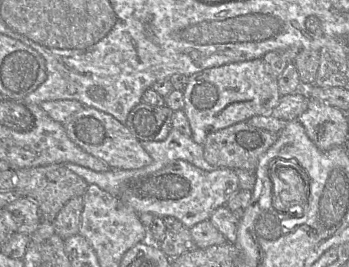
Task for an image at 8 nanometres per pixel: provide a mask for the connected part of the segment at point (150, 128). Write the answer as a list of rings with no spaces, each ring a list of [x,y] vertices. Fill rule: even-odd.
[[[141,101],[130,111],[125,125],[140,142],[163,141],[173,129],[173,113],[166,105],[152,106]]]

